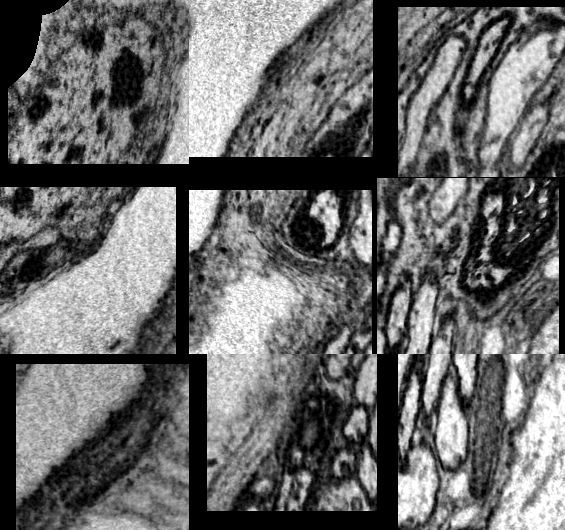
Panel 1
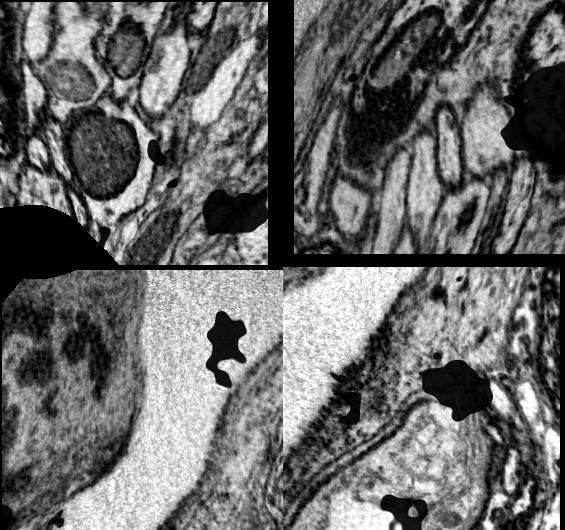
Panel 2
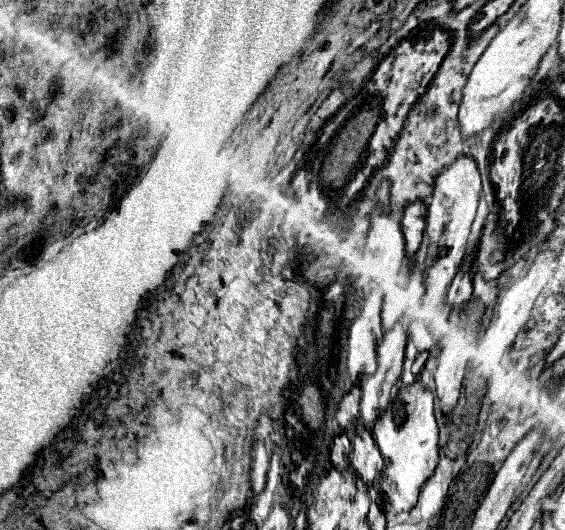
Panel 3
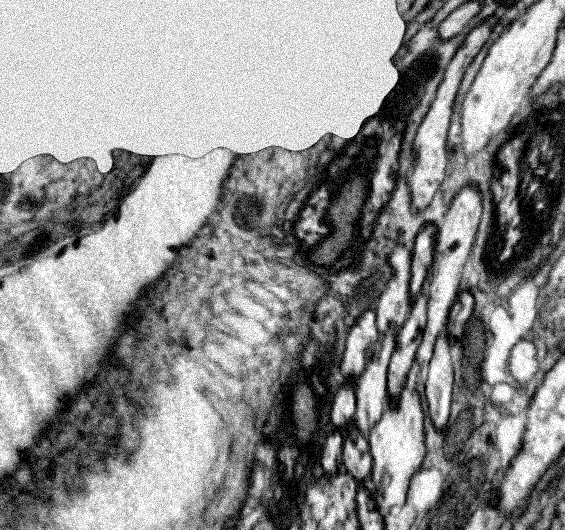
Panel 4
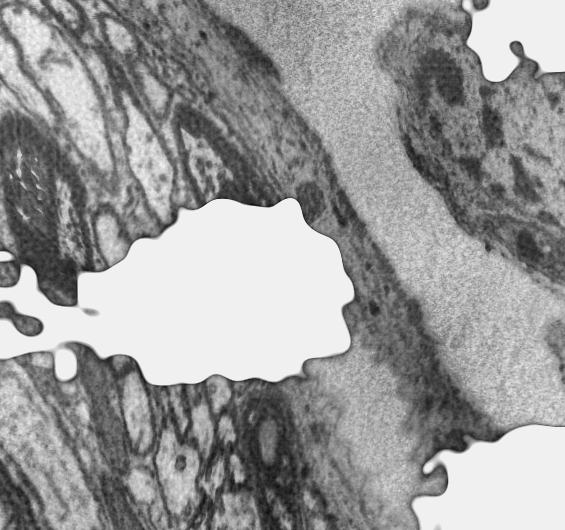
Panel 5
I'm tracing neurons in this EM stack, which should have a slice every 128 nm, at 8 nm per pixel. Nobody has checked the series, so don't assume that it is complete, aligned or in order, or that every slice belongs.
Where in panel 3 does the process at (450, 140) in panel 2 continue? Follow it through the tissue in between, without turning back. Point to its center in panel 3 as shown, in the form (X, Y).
(415, 220)

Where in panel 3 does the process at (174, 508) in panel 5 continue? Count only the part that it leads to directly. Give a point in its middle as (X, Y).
(410, 451)

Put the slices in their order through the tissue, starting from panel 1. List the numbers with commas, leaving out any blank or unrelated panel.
1, 5, 4, 3, 2

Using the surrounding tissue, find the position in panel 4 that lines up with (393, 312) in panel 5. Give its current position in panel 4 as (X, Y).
(171, 301)

